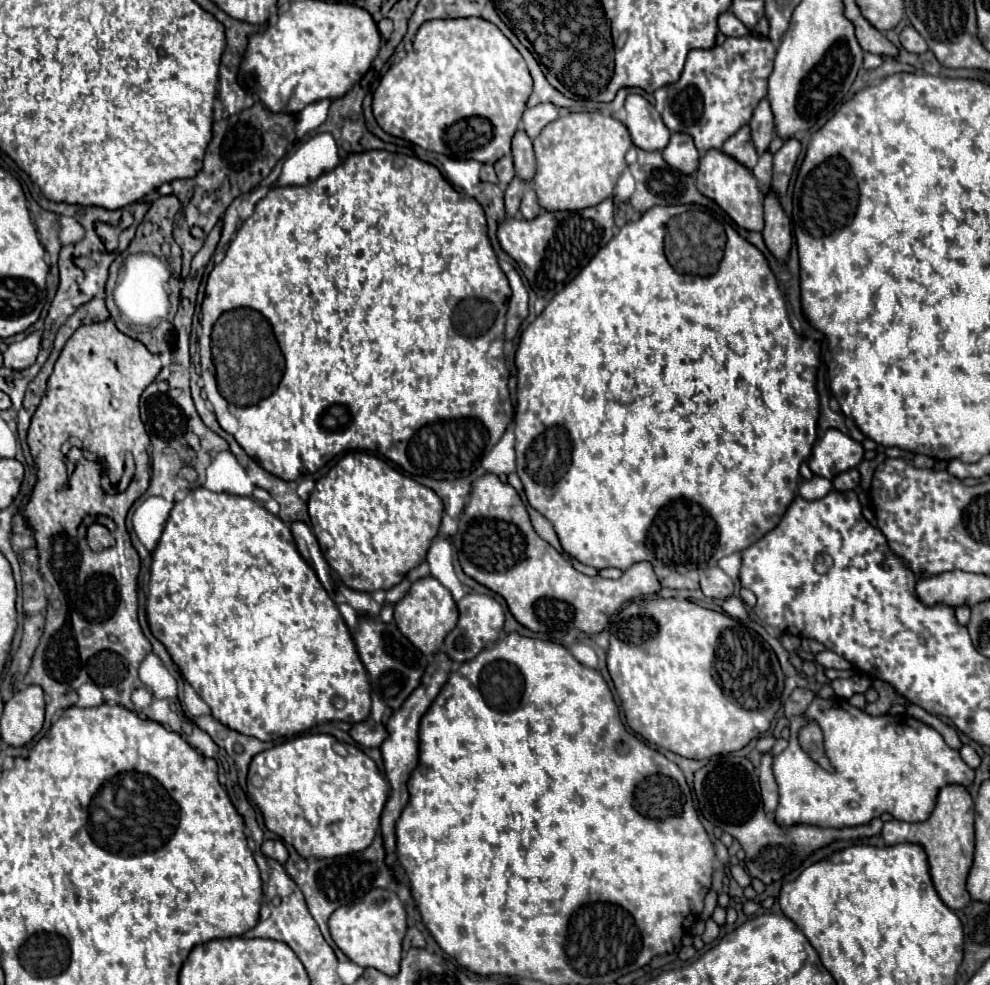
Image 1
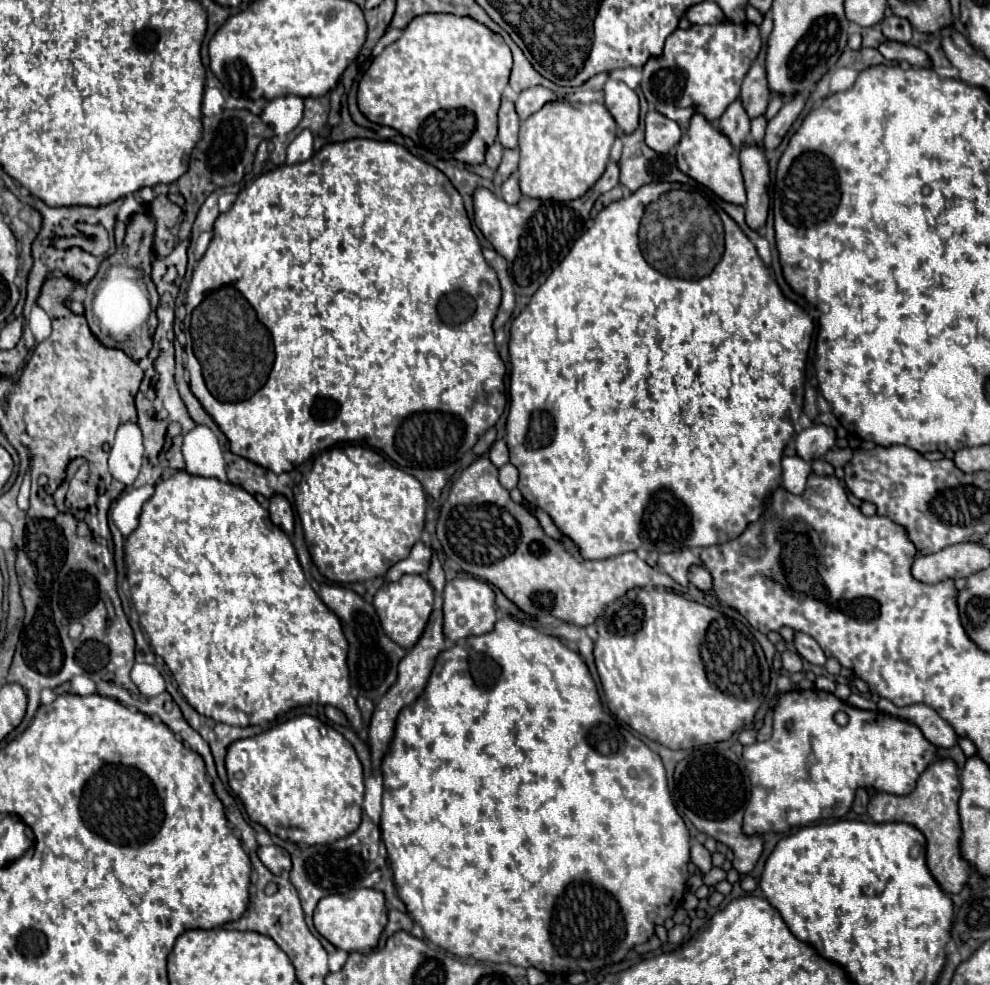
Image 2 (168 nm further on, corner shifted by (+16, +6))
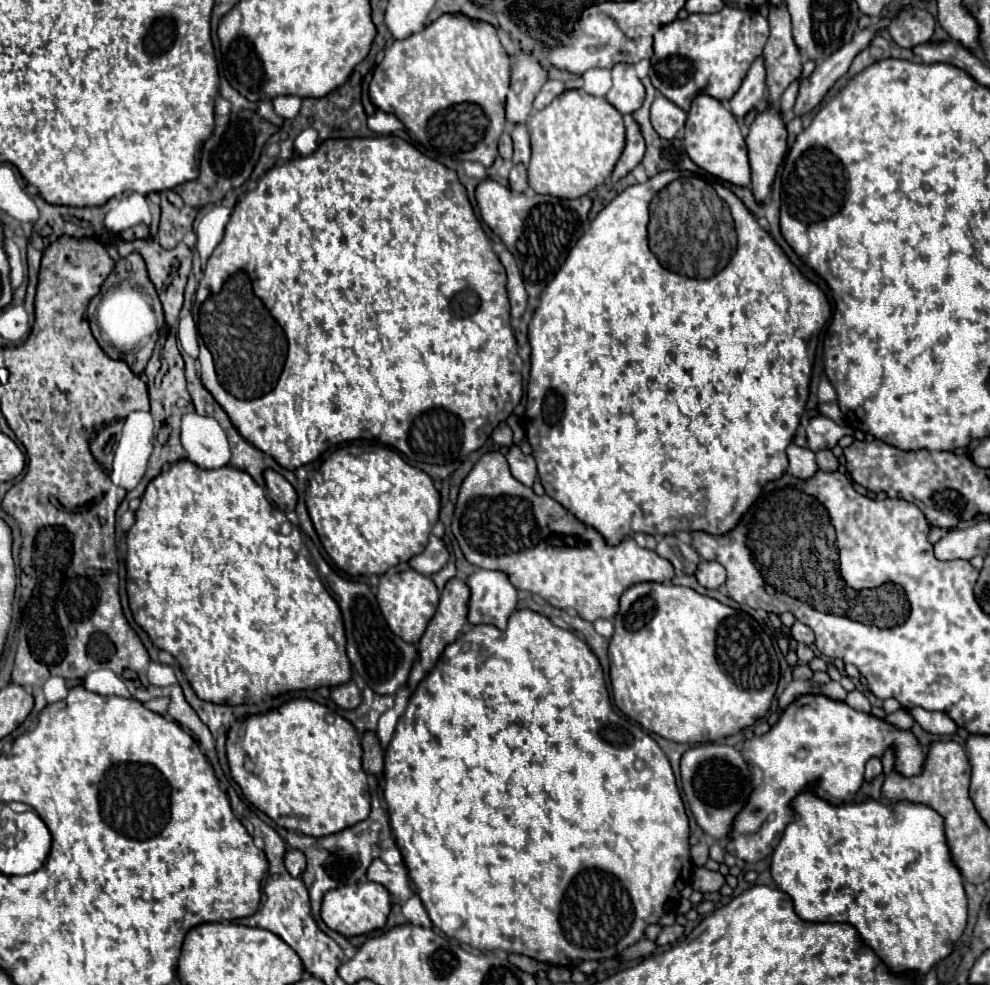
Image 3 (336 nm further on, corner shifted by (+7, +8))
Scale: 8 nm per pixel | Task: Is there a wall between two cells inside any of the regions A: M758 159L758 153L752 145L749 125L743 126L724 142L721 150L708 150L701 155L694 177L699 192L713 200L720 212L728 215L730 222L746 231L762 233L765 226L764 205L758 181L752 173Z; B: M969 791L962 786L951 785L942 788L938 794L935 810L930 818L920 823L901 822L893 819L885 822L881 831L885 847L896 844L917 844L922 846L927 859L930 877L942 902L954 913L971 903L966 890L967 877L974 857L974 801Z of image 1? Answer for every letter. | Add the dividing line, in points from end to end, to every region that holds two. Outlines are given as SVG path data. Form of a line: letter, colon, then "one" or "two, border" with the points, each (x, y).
A: two, border (720, 150), (736, 160), (751, 171)
B: one

